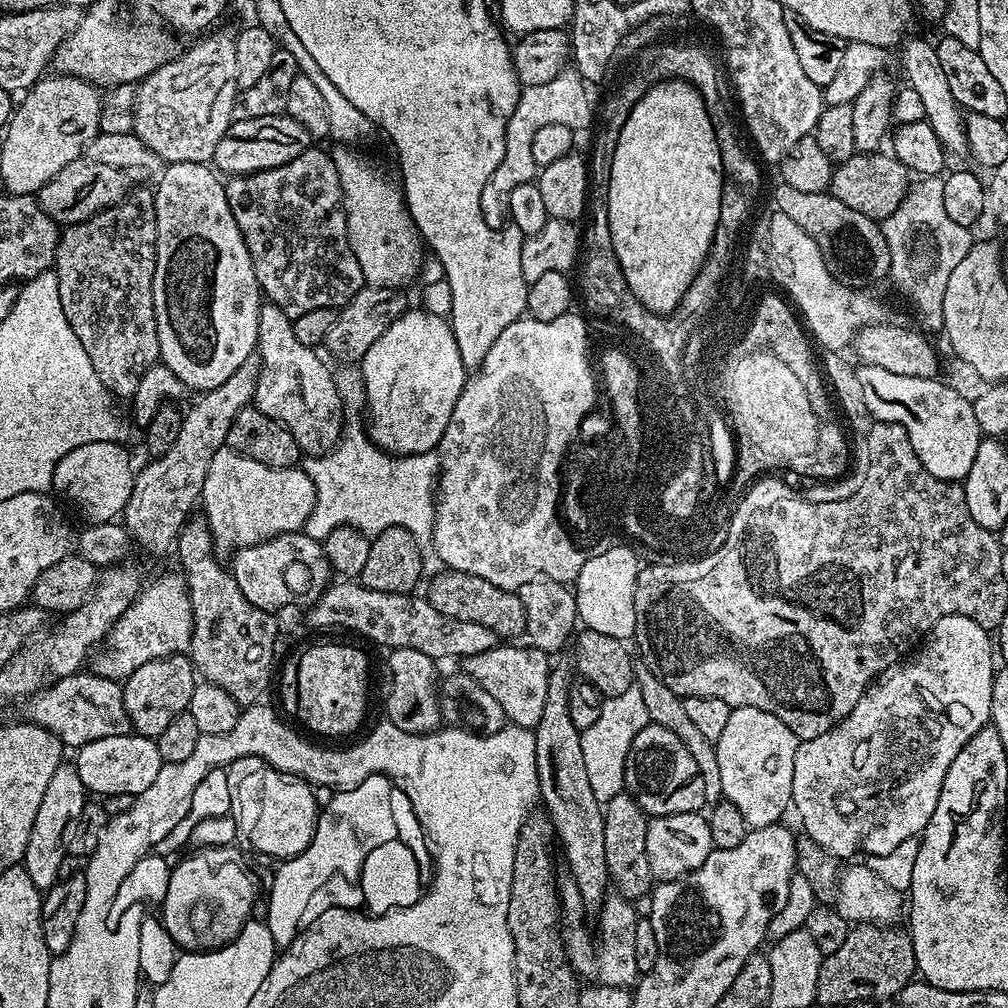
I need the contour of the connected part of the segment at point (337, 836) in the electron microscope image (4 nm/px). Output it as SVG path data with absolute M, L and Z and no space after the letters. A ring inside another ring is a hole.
M380 773L368 775L351 788L335 791L331 801L317 817L311 844L298 855L281 861L272 878L270 896L266 898L264 921L270 928L277 949L288 948L300 932L301 920L316 892L338 874L348 880L357 879L369 847L397 839L391 813L390 779ZM355 826L366 842L363 844Z

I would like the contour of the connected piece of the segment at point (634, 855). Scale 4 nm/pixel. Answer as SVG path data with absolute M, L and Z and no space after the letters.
M622 791L616 797L603 805L604 810L604 829L606 830L606 866L611 883L616 884L615 891L626 900L633 902L639 901L639 896L647 897L654 887L652 871L650 870L650 858L646 858L646 830L650 819L647 812L638 806L638 802L627 791Z

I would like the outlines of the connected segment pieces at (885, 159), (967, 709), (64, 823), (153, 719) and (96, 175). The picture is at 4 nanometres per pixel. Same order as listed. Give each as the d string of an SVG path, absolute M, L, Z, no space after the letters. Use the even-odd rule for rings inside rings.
M883 151L863 152L835 165L828 187L828 191L834 198L838 198L838 202L843 202L853 210L858 210L858 214L866 214L866 218L877 222L882 222L890 214L894 214L894 210L898 210L910 187L909 168L896 160L895 155L884 155Z
M944 616L934 625L927 636L924 637L922 643L915 649L914 654L900 661L899 664L890 666L884 672L873 680L871 686L862 694L862 698L858 698L858 706L854 706L854 710L850 710L850 714L846 718L842 718L842 722L835 724L830 730L826 730L826 734L818 734L818 738L810 738L809 740L799 741L796 745L796 753L794 754L794 786L792 787L791 807L800 811L800 820L805 824L806 834L810 838L814 838L814 842L824 844L826 850L830 850L833 854L841 854L840 852L865 852L865 857L877 856L881 853L890 852L896 848L896 844L904 842L911 836L919 837L924 827L928 824L930 814L934 814L934 806L936 805L936 796L942 794L942 782L944 781L944 772L950 770L950 762L954 762L954 758L958 758L958 750L962 750L962 746L966 746L966 742L970 738L974 738L974 734L978 734L978 730L982 730L992 719L992 677L994 675L994 663L992 664L992 656L994 660L994 640L990 637L989 629L978 626L978 622L974 622L974 618L966 618L965 616Z
M62 762L46 785L46 795L42 797L42 806L38 806L38 815L34 817L34 826L30 830L30 842L26 846L22 866L26 874L30 874L34 886L41 890L47 890L56 885L60 879L60 867L62 862L69 859L66 842L67 831L70 830L70 822L82 814L86 803L86 793L82 786L82 778L76 771L76 765L72 762Z
M184 654L154 658L146 666L138 666L134 674L123 681L123 702L132 723L132 732L140 736L157 738L174 718L188 711L188 703L198 683L198 673L189 657Z
M81 158L70 162L70 166L58 170L58 174L54 174L54 178L50 178L50 182L46 182L40 187L38 203L40 209L57 226L81 224L94 218L94 214L122 203L130 191L128 180L130 181L129 173L124 172L121 168L92 164L88 159Z

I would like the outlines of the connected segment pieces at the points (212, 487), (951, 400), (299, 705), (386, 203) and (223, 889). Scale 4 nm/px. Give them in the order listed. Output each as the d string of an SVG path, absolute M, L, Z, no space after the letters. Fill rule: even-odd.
M225 446L214 454L206 474L202 511L212 532L215 551L235 553L237 548L263 544L287 532L298 532L310 518L316 487L303 467L271 468Z
M860 364L856 368L859 384L863 387L863 397L877 421L894 422L910 434L910 446L914 446L914 454L939 480L954 480L963 482L966 474L970 474L970 466L974 466L974 454L978 454L978 446L982 433L978 426L978 418L974 418L972 400L964 397L956 388L943 384L943 379L937 378L905 378L902 374L893 374L890 370L882 370L882 366Z
M316 644L308 648L300 656L296 664L296 708L300 711L300 720L312 732L320 736L348 736L364 720L364 707L368 704L368 656L360 648L352 644Z
M336 146L336 149L331 149L330 155L336 163L344 191L350 250L354 250L358 266L362 266L365 285L407 289L407 284L420 272L420 259L425 249L405 205L401 185L393 177L392 181L382 169L375 168L366 157L359 156L351 147Z
M206 848L173 865L160 905L160 919L179 949L199 951L226 945L251 917L258 902L256 888L251 876L235 858L235 852L228 848ZM206 899L218 910L208 922L192 920L194 908Z

